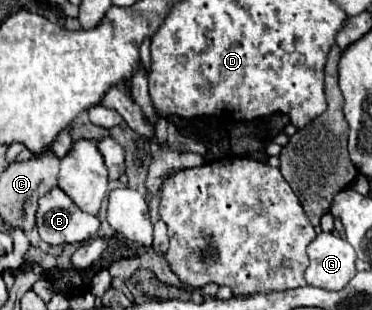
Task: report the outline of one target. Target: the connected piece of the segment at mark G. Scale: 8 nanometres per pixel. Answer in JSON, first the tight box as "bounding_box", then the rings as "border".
{"bounding_box":[305,231,355,291],"border":[[[321,231],[307,247],[309,267],[305,271],[305,281],[311,287],[321,287],[325,291],[341,291],[355,271],[355,251],[337,233]]]}

